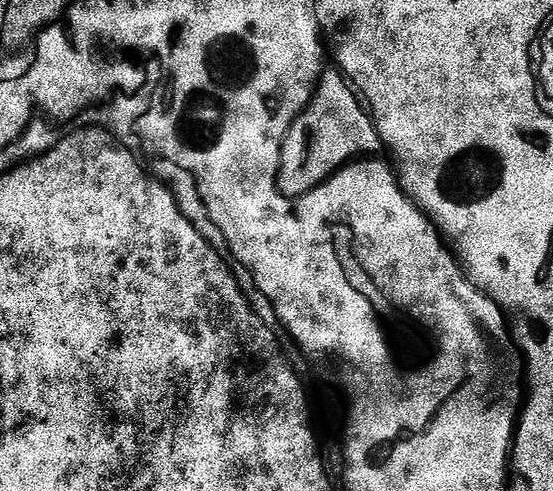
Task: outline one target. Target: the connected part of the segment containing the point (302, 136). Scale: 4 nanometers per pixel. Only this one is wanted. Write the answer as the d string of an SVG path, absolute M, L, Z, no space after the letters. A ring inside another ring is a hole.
M337 68L324 69L310 101L295 118L279 154L275 183L279 194L292 200L300 198L327 181L350 161L375 156L383 145L375 121L360 102L351 84Z

